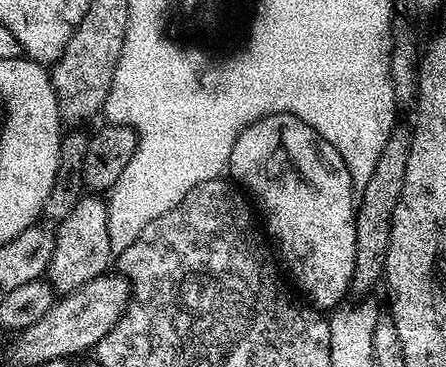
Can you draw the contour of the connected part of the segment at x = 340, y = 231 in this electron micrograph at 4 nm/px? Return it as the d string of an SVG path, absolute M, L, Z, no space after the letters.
M288 113L266 114L263 118L257 118L252 124L245 126L243 130L239 132L236 144L230 153L228 174L231 174L229 177L253 199L256 206L256 201L258 201L259 207L257 206L257 209L260 211L260 214L260 209L262 209L263 215L261 214L261 217L264 219L265 233L272 239L273 245L274 242L278 245L279 255L277 254L277 257L279 259L282 257L283 260L286 261L286 266L290 269L291 276L298 281L299 288L307 294L305 297L308 299L309 305L322 312L333 311L335 307L341 303L338 301L340 301L345 294L349 295L351 293L350 281L352 280L354 261L356 260L356 224L354 223L354 215L356 213L356 191L350 179L350 169L344 164L340 152L336 152L336 148L332 148L332 144L328 144L328 140L324 140L324 136L320 136L320 132L316 132L308 124L304 124L304 120L300 120L296 116L292 116Z

